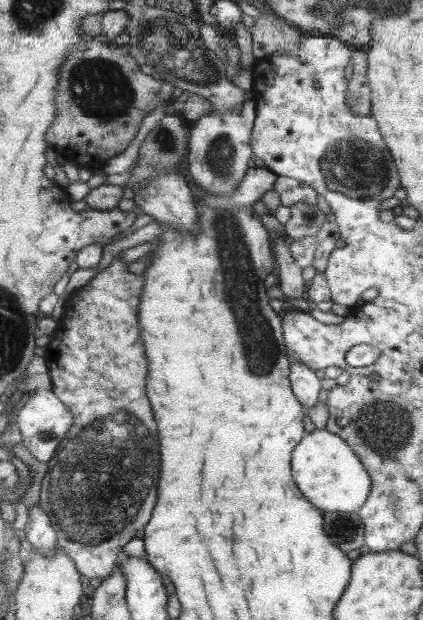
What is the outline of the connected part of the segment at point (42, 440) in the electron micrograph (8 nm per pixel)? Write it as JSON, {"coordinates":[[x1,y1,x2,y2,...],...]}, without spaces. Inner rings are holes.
{"coordinates":[[37,389,31,392,25,405,17,413,17,423,22,444,42,463,49,463,59,445,74,427,74,412,53,392,53,389]]}

